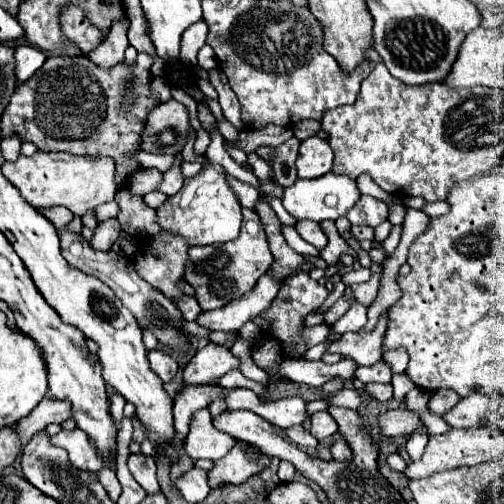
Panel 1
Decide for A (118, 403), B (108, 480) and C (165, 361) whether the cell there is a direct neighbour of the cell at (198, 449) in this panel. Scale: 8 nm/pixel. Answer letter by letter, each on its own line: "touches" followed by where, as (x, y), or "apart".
A: apart
B: apart
C: apart

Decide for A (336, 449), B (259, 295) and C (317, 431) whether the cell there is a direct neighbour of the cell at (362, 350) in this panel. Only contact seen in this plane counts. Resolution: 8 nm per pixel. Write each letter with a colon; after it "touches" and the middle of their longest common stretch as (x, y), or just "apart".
A: apart
B: apart
C: apart

